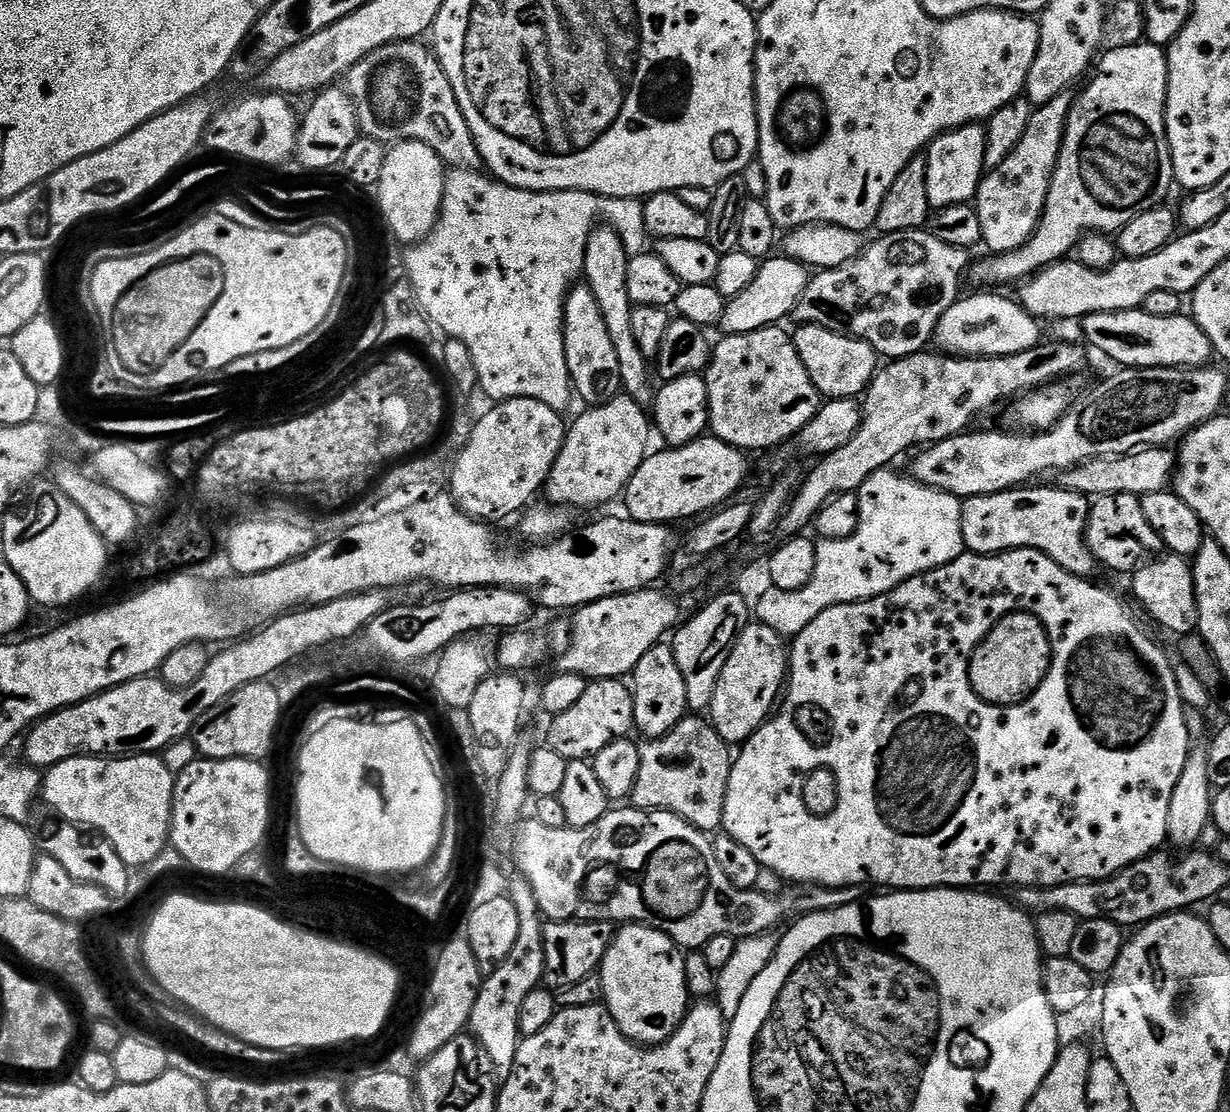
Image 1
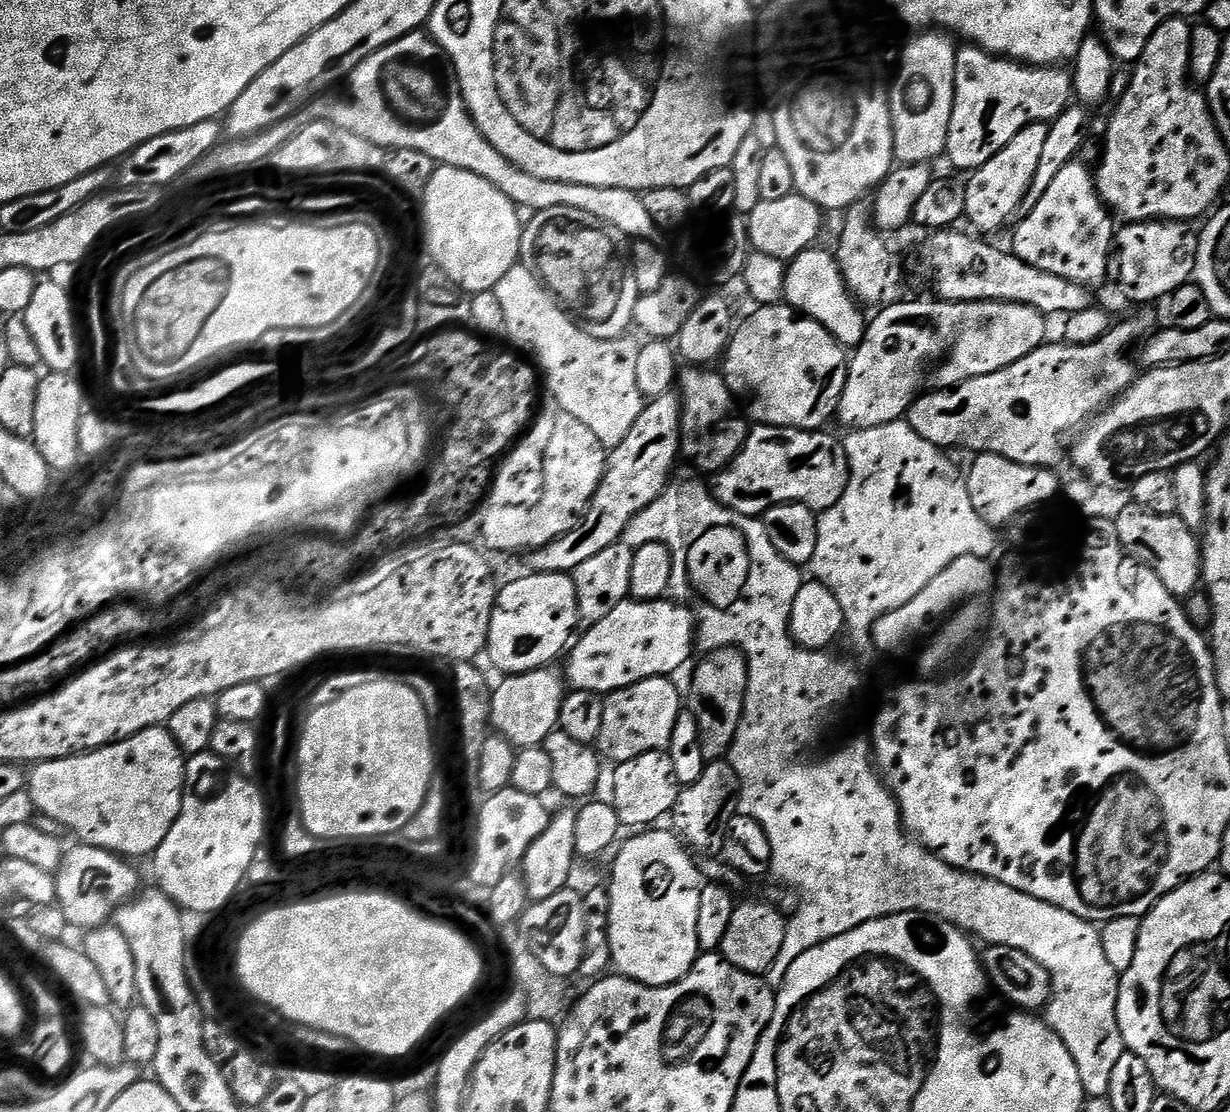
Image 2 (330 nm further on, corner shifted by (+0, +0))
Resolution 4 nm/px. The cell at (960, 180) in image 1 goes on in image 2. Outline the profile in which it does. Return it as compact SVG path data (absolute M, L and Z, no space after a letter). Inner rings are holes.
M964 46L957 51L956 54L956 93L954 94L954 114L950 114L950 134L948 135L948 150L946 160L949 160L956 168L961 168L964 174L971 174L977 168L982 167L986 162L990 162L992 158L1006 146L1008 142L1019 131L1032 123L1048 124L1059 118L1073 103L1074 93L1072 91L1072 77L1063 67L1049 66L1047 68L1037 68L1030 64L1021 64L1014 60L1005 60L1002 56L993 56L991 52L986 52L982 48L975 46Z

